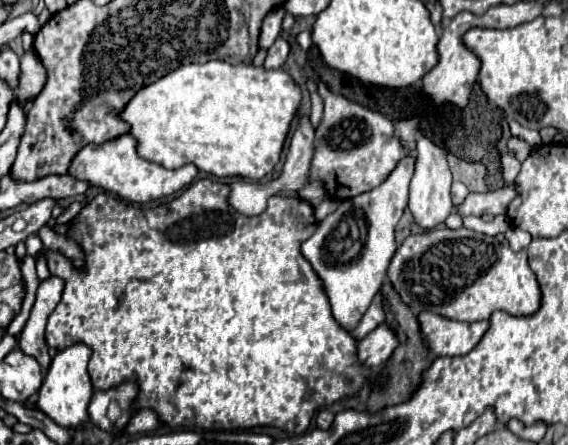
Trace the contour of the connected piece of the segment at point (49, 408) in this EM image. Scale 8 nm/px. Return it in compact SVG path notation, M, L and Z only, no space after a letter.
M71 345L63 351L57 351L49 371L45 373L43 385L37 393L37 409L65 429L79 429L89 421L87 407L93 397L93 385L87 373L89 357L91 357L91 349L87 345Z

